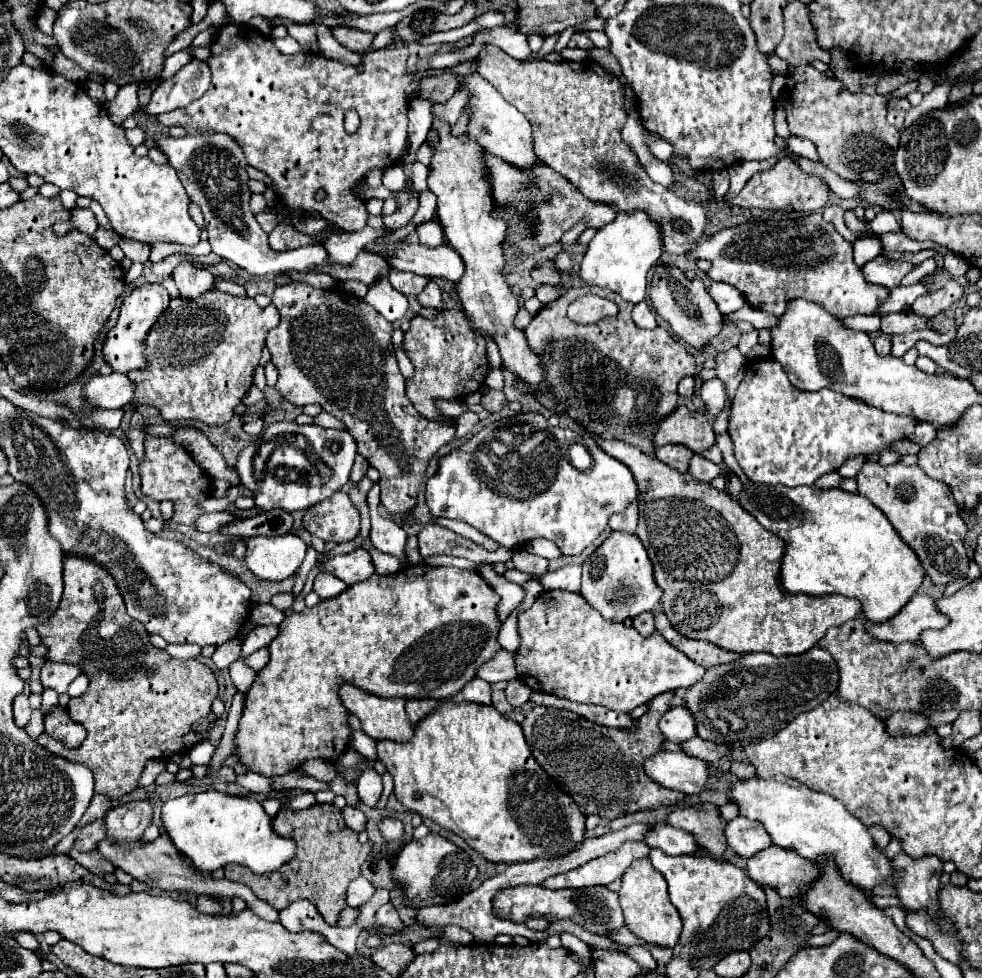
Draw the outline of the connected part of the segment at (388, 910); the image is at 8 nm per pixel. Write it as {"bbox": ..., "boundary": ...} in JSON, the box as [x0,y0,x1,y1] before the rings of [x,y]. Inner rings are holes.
{"bbox":[376,903,404,931],"boundary":[[[392,903],[382,905],[382,907],[378,909],[378,915],[376,915],[376,917],[378,917],[378,923],[382,923],[382,925],[386,925],[386,927],[392,927],[392,929],[396,929],[396,931],[404,931],[404,925],[402,925],[396,909],[392,907]]]}

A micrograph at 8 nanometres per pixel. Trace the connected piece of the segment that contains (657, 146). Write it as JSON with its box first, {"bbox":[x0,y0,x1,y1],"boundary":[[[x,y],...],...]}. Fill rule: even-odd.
{"bbox":[648,141,672,161],"boundary":[[[654,141],[648,145],[650,147],[650,153],[660,159],[660,161],[668,161],[672,157],[672,147],[668,147],[668,143],[662,143],[662,141]]]}

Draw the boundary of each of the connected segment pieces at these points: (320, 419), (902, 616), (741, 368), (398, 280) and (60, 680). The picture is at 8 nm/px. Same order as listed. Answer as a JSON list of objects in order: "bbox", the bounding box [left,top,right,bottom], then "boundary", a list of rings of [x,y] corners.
[{"bbox":[314,411,344,429],"boundary":[[[324,411],[314,419],[314,423],[316,423],[316,425],[322,425],[322,427],[336,427],[336,429],[344,429],[342,421],[338,421],[336,417],[332,417],[332,415],[324,413]]]},{"bbox":[864,593,948,643],"boundary":[[[916,593],[904,605],[904,609],[900,609],[900,613],[896,613],[892,619],[884,623],[872,623],[866,619],[864,627],[876,639],[890,643],[904,643],[904,641],[916,641],[926,627],[940,629],[944,627],[944,623],[948,623],[948,619],[936,611],[934,599]]]},{"bbox":[716,347,748,407],"boundary":[[[734,347],[732,351],[726,351],[722,355],[716,355],[716,371],[718,371],[718,379],[724,383],[726,387],[726,393],[728,393],[728,399],[730,399],[730,407],[732,407],[732,399],[734,399],[734,393],[738,389],[738,385],[742,383],[744,379],[744,371],[746,371],[746,365],[748,365],[748,359]]]},{"bbox":[388,269,430,295],"boundary":[[[392,269],[389,272],[388,279],[394,289],[398,289],[404,295],[418,295],[428,285],[428,281],[430,281],[424,275],[404,273],[404,271],[398,271],[398,269]]]},{"bbox":[40,663,80,693],"boundary":[[[44,663],[42,673],[40,673],[40,683],[44,689],[54,689],[56,693],[64,693],[70,685],[80,675],[80,667],[64,665],[64,663]]]}]

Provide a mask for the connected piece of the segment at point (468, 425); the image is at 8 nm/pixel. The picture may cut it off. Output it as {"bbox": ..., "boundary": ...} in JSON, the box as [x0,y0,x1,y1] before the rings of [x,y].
{"bbox":[454,411,480,439],"boundary":[[[472,411],[462,413],[462,415],[456,419],[456,435],[454,435],[454,439],[462,439],[462,437],[466,437],[478,421],[480,421],[480,419],[478,419],[476,413],[472,413]]]}

